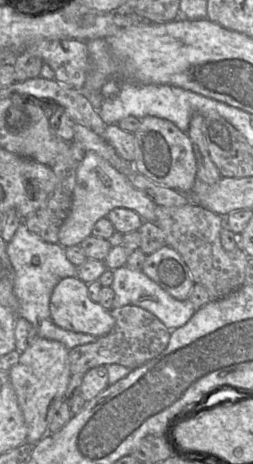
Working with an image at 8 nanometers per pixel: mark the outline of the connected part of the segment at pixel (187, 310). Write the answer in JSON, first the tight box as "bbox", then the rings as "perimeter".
{"bbox":[110,266,196,330],"perimeter":[[[122,266],[112,272],[113,283],[110,287],[115,292],[112,308],[120,308],[126,305],[141,307],[155,315],[170,330],[184,326],[196,312],[189,299],[183,301],[175,299],[141,270],[135,271],[127,266]]]}

